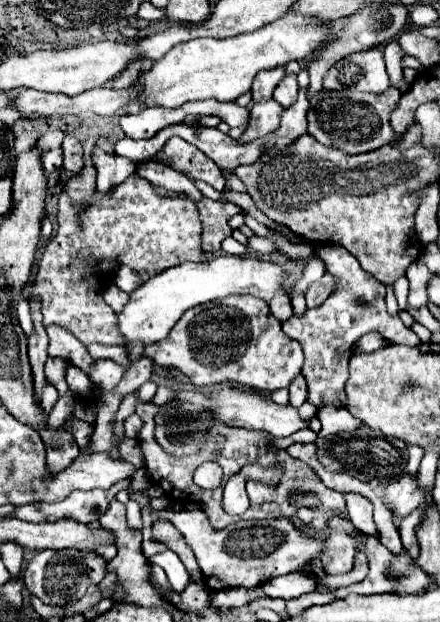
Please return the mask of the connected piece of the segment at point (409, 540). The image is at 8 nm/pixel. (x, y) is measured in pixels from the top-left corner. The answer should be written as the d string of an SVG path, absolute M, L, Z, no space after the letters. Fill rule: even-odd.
M417 508L415 512L411 512L407 518L401 520L401 528L399 528L399 534L401 534L401 542L407 550L407 554L415 560L419 556L419 542L417 542L417 536L415 536L415 526L421 522L423 518L423 508Z

